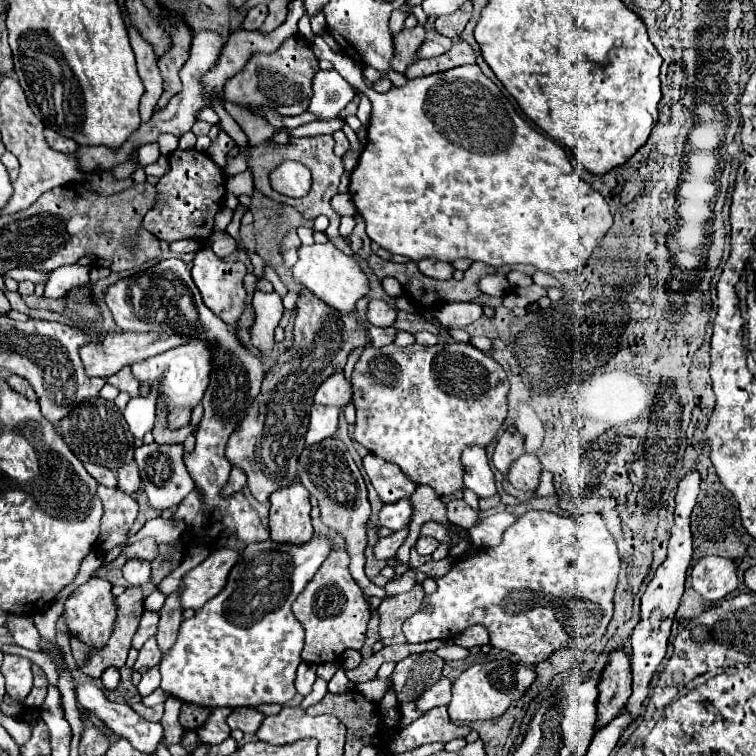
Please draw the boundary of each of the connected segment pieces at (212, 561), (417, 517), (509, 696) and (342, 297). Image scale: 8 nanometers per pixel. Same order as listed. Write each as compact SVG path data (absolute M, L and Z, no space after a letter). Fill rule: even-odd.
M231 549L213 551L203 563L187 571L181 579L179 603L183 609L199 609L211 597L215 597L227 581L231 567L237 563L239 555Z
M419 485L415 489L415 493L409 497L409 501L413 505L413 517L409 521L409 537L405 539L405 543L397 551L397 559L401 563L409 563L409 551L417 543L419 529L421 529L423 523L439 521L440 524L451 527L447 517L445 517L445 503L443 503L443 499L439 499L435 495L435 491L429 489L427 485Z
M495 659L471 665L453 681L453 699L449 703L449 717L455 723L501 717L507 711L507 707L513 701L517 701L533 681L535 681L535 671L513 659Z
M331 241L301 245L297 251L299 251L299 261L291 269L291 277L301 289L307 289L323 303L331 305L337 311L351 313L355 309L355 303L367 295L369 285L365 273L361 271L361 267L353 257L339 251Z

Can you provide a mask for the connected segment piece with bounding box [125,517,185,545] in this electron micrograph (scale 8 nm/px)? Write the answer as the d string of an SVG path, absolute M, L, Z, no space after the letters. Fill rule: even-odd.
M151 519L143 525L143 529L139 529L135 535L128 538L125 545L131 545L141 539L147 539L147 537L153 537L157 541L157 545L163 545L163 543L173 543L181 537L181 533L185 531L185 525L183 521L175 521L175 519Z

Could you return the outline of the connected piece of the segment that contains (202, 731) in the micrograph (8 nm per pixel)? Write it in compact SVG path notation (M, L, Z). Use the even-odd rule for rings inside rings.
M215 707L211 709L209 719L205 721L205 725L201 725L199 729L195 729L195 733L199 735L199 739L203 743L215 745L221 743L230 737L231 729L226 723L227 717L233 713L233 709L225 709L225 707Z

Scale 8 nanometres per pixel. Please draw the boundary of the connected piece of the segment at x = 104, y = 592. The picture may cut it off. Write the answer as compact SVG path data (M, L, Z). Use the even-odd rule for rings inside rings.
M91 577L87 583L79 585L65 601L65 617L69 635L77 635L81 641L93 647L103 647L111 635L115 621L115 597L111 595L111 583L99 577Z

